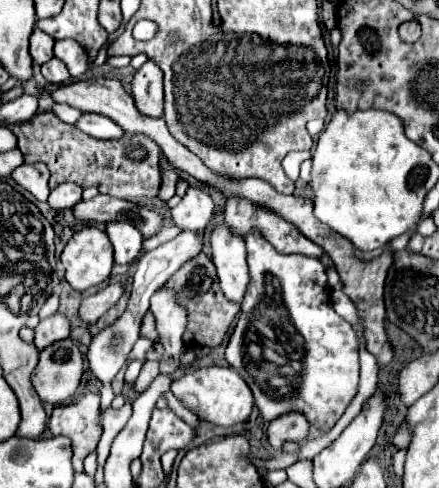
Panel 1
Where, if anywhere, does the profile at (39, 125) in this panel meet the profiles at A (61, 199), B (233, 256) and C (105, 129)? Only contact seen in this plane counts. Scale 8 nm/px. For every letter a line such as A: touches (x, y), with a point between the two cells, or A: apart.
A: touches (68, 182)
B: apart
C: touches (96, 137)

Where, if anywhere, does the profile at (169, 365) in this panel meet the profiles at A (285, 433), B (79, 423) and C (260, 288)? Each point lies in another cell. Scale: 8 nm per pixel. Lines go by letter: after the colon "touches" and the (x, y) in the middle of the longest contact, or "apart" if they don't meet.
A: apart
B: apart
C: apart

